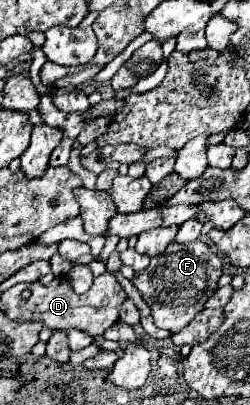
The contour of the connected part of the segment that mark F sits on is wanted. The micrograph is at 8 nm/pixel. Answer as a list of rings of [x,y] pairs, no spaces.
[[[174,240],[164,254],[150,260],[146,270],[134,272],[132,284],[140,290],[144,302],[152,308],[154,324],[168,332],[178,332],[190,324],[198,312],[202,312],[206,302],[218,290],[218,280],[224,274],[222,264],[222,256],[202,240],[196,240],[190,246],[178,246]]]

